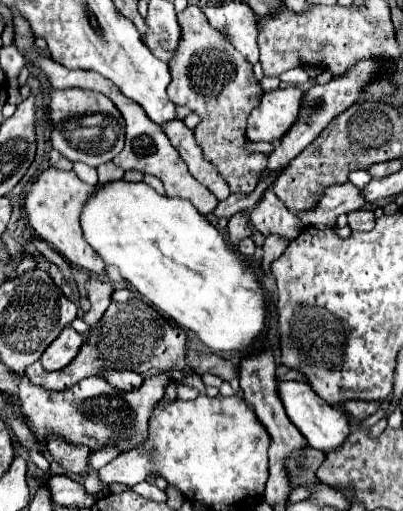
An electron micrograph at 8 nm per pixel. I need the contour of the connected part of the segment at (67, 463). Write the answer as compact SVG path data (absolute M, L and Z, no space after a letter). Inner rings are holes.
M53 437L49 439L47 449L65 471L75 473L75 475L83 473L83 469L87 467L87 457L91 455L89 449L85 449L85 447L75 447L75 445L69 445L63 441L53 441Z

